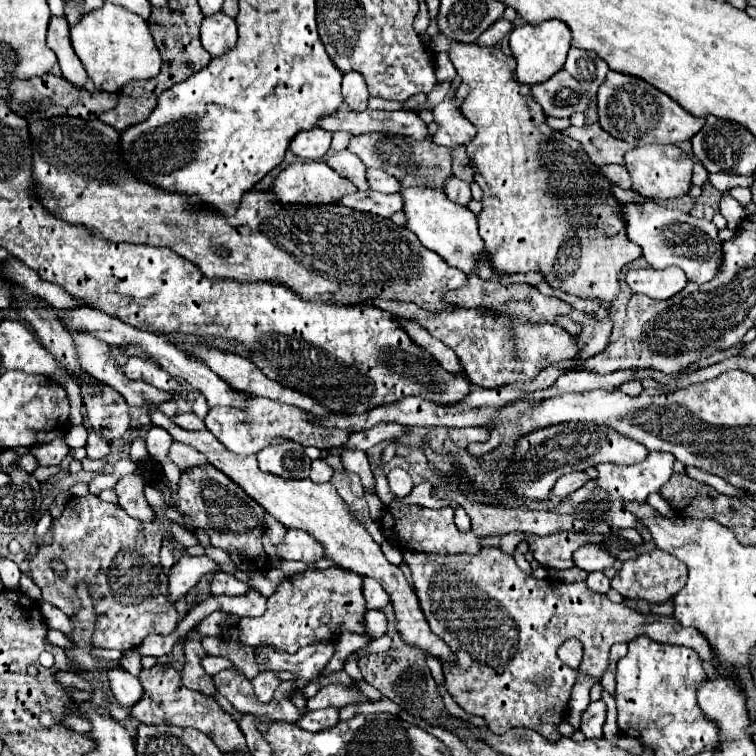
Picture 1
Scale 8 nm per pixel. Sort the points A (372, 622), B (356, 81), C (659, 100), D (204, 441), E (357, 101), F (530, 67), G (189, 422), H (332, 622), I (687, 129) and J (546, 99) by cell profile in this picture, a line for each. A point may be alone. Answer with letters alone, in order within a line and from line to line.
A
B E
C I
D
F
G
H
J

